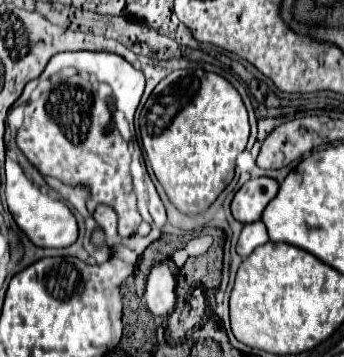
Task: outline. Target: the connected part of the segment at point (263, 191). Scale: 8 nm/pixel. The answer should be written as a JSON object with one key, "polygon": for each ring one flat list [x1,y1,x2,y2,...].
{"polygon":[[270,177,246,181,232,199,232,215,240,223,254,223,262,217,264,207,278,193,278,183]]}

